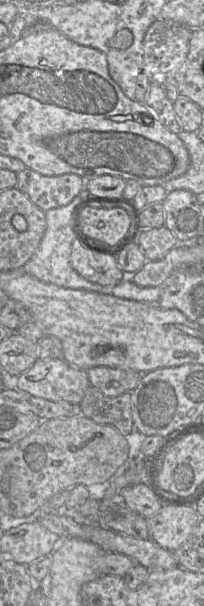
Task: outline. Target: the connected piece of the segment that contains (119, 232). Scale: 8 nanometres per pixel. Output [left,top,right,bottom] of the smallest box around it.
[80,203,132,246]

